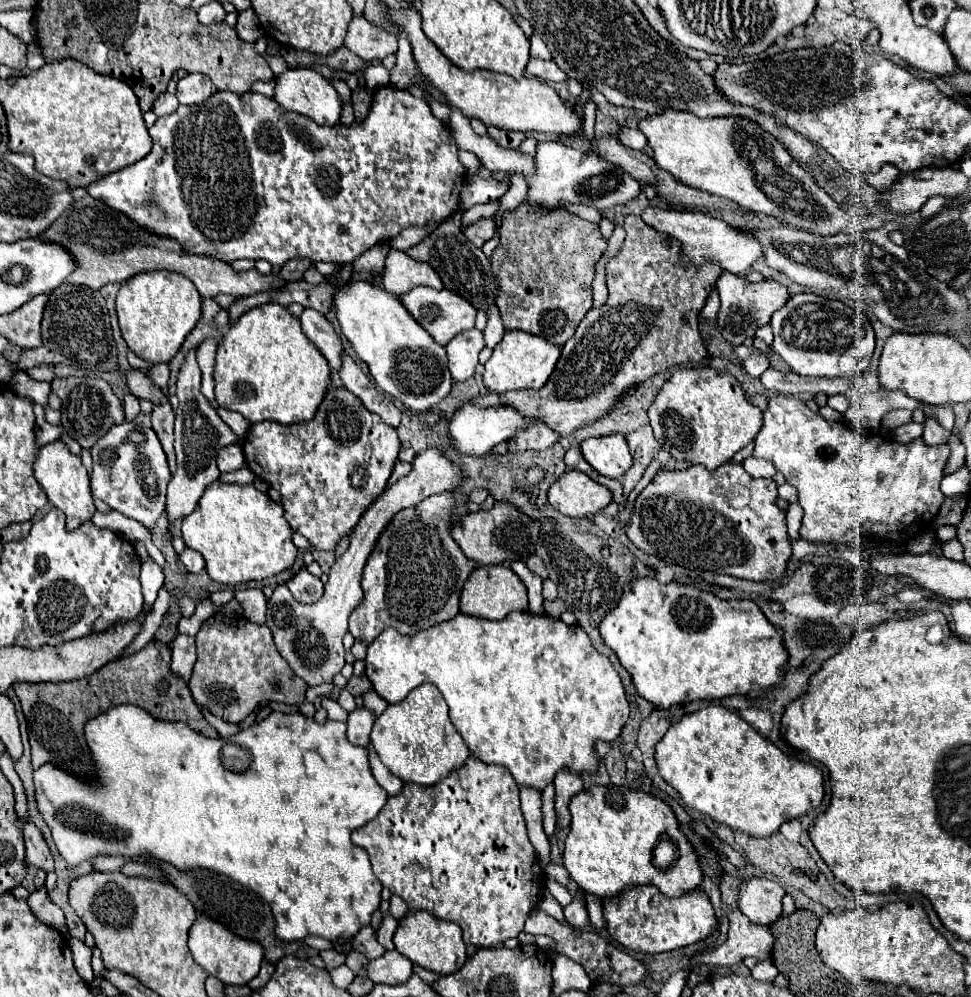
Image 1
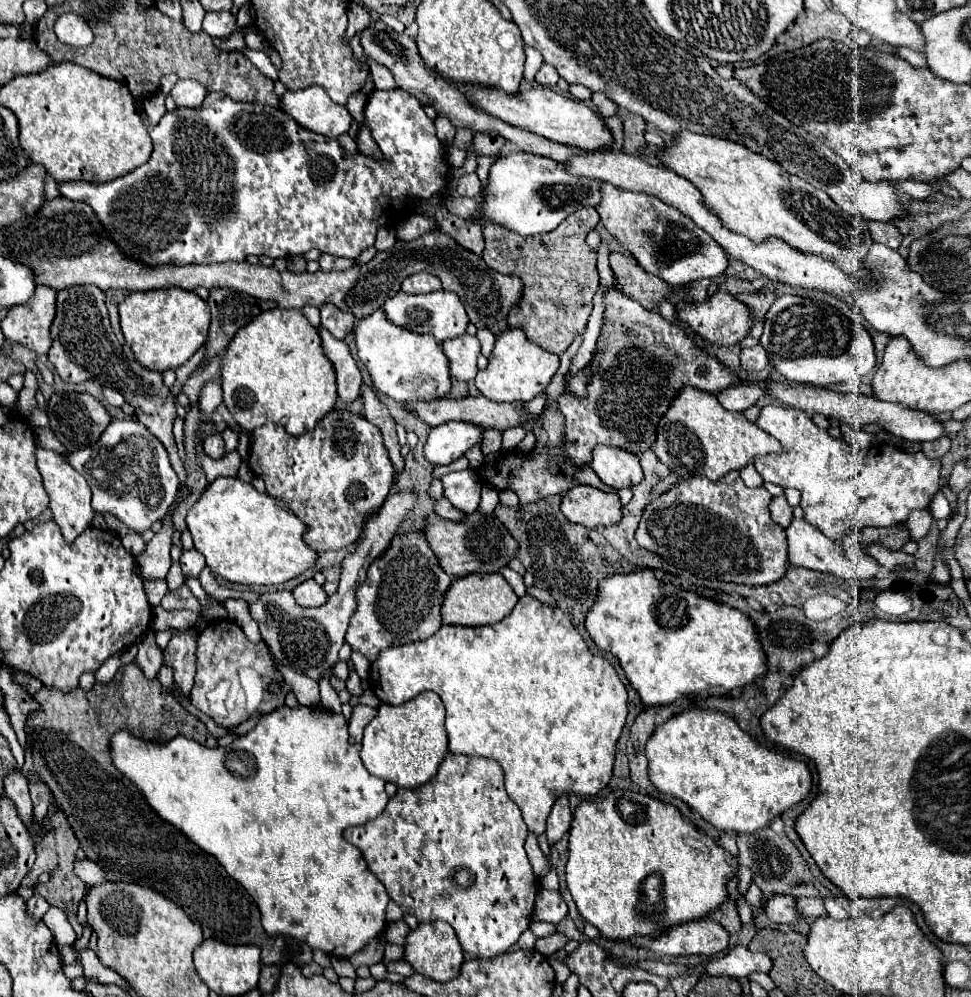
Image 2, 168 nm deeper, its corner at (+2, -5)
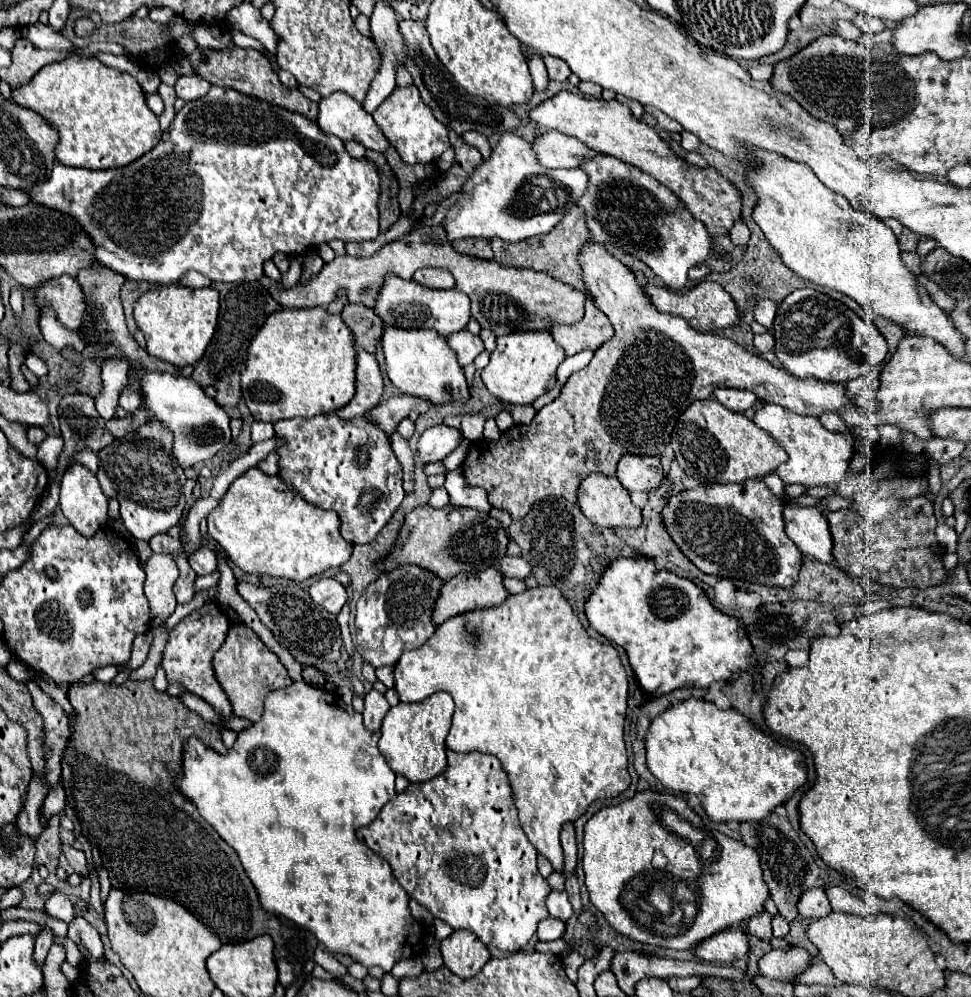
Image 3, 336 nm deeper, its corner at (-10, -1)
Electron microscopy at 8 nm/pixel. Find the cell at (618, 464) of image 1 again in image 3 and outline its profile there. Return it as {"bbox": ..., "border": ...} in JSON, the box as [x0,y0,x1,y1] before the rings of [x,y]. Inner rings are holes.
{"bbox":[616,455,664,491],"border":[[[624,455],[618,463],[616,477],[626,491],[652,491],[658,489],[664,479],[664,469],[658,457]]]}

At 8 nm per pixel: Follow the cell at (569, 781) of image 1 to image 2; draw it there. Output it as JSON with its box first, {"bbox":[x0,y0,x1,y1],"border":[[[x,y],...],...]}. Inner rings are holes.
{"bbox":[546,795,572,845],"border":[[[560,795],[552,807],[552,813],[550,813],[548,825],[546,825],[546,835],[548,835],[550,845],[554,845],[570,829],[570,821],[572,821],[570,799],[568,799],[568,795]]]}

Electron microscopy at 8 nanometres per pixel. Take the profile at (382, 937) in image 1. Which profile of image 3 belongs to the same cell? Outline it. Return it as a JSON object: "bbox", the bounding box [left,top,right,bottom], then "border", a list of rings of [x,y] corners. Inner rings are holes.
{"bbox":[392,959,424,981],"border":[[[402,959],[402,961],[398,961],[394,967],[392,967],[392,975],[400,981],[400,979],[404,979],[404,977],[416,977],[416,975],[420,975],[424,971],[424,967],[422,967],[422,961],[420,959]]]}

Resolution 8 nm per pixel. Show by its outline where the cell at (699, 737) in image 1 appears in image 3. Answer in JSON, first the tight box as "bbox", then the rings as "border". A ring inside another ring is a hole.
{"bbox":[646,697,806,821],"border":[[[690,697],[660,713],[646,733],[646,767],[668,789],[698,795],[712,821],[760,821],[776,805],[782,805],[806,783],[806,763],[800,751],[780,745],[770,735],[754,729],[736,709],[718,709],[710,701]]]}

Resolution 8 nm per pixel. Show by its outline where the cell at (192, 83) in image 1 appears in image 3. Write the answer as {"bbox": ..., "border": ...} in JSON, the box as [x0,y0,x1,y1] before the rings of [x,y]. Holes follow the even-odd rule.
{"bbox":[174,75,210,101],"border":[[[188,75],[188,77],[178,77],[174,87],[176,87],[176,93],[180,99],[194,101],[194,99],[200,99],[208,93],[210,83],[204,81],[200,75]]]}

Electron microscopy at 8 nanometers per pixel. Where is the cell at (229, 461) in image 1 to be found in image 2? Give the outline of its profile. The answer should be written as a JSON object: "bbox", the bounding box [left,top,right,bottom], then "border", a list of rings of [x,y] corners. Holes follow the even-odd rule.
{"bbox":[204,433,226,459],"border":[[[220,433],[206,437],[206,441],[204,441],[204,451],[206,451],[206,455],[208,455],[208,457],[212,457],[212,459],[222,459],[222,457],[226,455],[224,441],[222,441]]]}

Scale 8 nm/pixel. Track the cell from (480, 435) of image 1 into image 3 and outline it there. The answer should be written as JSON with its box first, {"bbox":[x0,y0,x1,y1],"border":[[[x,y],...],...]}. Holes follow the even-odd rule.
{"bbox":[418,425,462,463],"border":[[[436,425],[426,429],[418,439],[418,457],[422,463],[436,463],[442,461],[450,451],[454,451],[462,441],[462,431],[448,427],[448,425]]]}

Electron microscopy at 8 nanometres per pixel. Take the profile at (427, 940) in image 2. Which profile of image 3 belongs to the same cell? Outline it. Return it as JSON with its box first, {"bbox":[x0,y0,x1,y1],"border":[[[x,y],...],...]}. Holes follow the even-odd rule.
{"bbox":[440,931,490,977],"border":[[[454,931],[440,945],[444,965],[458,977],[476,975],[490,959],[488,947],[472,931]]]}

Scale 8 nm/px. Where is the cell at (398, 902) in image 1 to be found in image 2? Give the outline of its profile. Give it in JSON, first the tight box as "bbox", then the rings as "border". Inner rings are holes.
{"bbox":[386,919,410,945],"border":[[[400,919],[400,921],[394,921],[394,923],[388,923],[386,925],[386,941],[388,943],[396,943],[396,945],[402,945],[404,943],[404,939],[406,939],[406,935],[408,935],[408,931],[410,931],[410,927]]]}

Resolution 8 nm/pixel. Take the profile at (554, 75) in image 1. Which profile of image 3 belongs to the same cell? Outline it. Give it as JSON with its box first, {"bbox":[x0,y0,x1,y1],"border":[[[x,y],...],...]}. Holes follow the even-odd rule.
{"bbox":[542,55,570,81],"border":[[[544,55],[542,59],[544,59],[544,63],[546,63],[546,69],[548,69],[550,79],[566,81],[566,79],[570,77],[570,69],[568,69],[566,61],[560,61],[558,57],[552,57],[552,55]]]}

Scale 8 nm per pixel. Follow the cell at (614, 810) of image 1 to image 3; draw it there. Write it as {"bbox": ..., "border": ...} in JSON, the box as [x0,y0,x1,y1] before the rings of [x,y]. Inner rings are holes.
{"bbox":[582,791,770,951],"border":[[[640,791],[632,799],[604,807],[588,819],[584,825],[582,857],[586,887],[592,905],[602,911],[610,927],[632,941],[686,951],[764,911],[770,891],[762,879],[758,853],[742,841],[730,839],[718,831],[714,831],[714,835],[690,835],[694,829],[704,829],[704,825],[686,801],[682,797],[656,791]]]}

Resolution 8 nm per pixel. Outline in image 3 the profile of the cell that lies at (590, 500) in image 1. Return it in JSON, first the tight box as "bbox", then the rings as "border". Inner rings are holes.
{"bbox":[578,475,640,527],"border":[[[588,475],[578,489],[582,513],[598,527],[640,527],[640,507],[630,501],[628,491],[616,477]]]}

